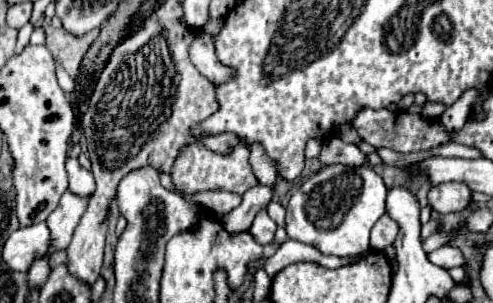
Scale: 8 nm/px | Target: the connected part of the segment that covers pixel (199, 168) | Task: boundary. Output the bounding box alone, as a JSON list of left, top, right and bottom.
[171,144,257,194]

